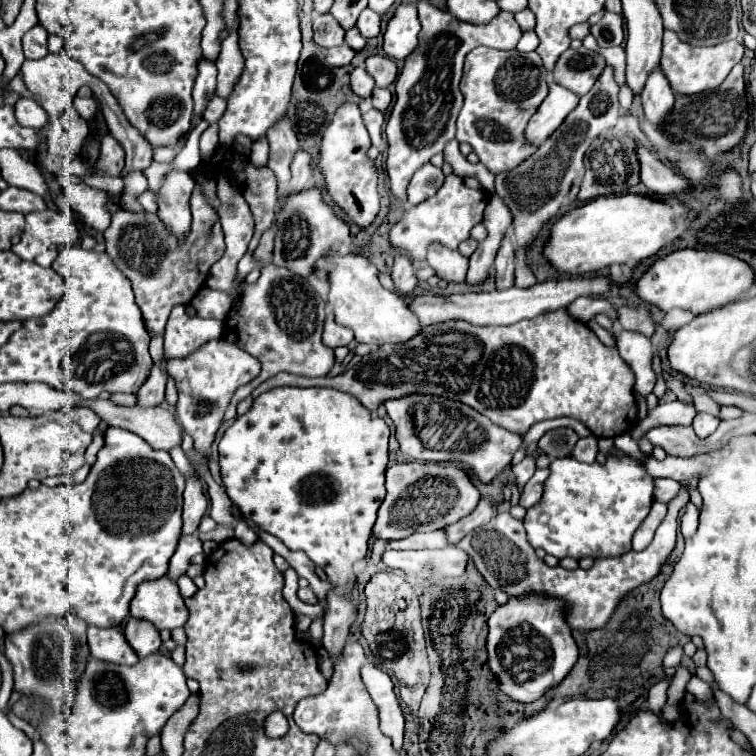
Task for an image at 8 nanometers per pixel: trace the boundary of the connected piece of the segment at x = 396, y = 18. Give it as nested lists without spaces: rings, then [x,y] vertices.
[[[399,5],[385,31],[385,53],[393,59],[405,59],[417,47],[419,19],[415,5]]]

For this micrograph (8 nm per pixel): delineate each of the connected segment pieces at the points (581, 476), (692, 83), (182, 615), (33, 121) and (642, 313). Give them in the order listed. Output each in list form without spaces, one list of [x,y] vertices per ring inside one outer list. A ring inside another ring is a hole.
[[[607,455],[607,463],[579,463],[573,457],[565,459],[553,459],[549,465],[549,479],[545,481],[543,497],[537,505],[533,505],[525,515],[525,529],[527,539],[533,547],[545,549],[549,555],[555,555],[557,559],[573,557],[573,559],[609,559],[609,557],[621,557],[623,553],[631,551],[631,535],[639,527],[639,523],[647,517],[651,503],[653,503],[653,477],[647,475],[647,471],[633,461],[631,457],[615,459]]]
[[[665,31],[661,69],[663,69],[665,77],[669,79],[671,87],[675,89],[675,93],[693,95],[693,93],[701,93],[705,89],[713,89],[713,87],[721,85],[723,79],[727,77],[727,73],[733,69],[733,65],[737,65],[741,61],[743,49],[745,47],[735,39],[715,45],[715,47],[691,47],[687,43],[681,43],[673,31]]]
[[[163,575],[137,587],[131,601],[131,617],[147,619],[157,629],[177,629],[189,619],[189,609],[185,609],[177,581]]]
[[[21,97],[21,101],[17,101],[17,121],[21,121],[21,125],[29,125],[29,127],[43,127],[47,123],[47,113],[29,97]]]
[[[623,305],[617,309],[617,321],[625,331],[635,331],[645,337],[651,337],[655,331],[655,323],[647,309],[631,309]]]

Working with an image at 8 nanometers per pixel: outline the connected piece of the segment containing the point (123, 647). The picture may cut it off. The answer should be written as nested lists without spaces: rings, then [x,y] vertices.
[[[89,627],[87,641],[91,655],[97,659],[119,665],[135,665],[139,661],[137,653],[133,653],[131,645],[125,641],[125,635],[117,627],[109,627],[109,629]]]

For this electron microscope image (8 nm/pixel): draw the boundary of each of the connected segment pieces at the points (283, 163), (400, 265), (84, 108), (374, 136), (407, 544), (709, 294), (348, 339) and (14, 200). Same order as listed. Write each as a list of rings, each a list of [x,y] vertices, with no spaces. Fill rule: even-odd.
[[[287,115],[281,121],[277,121],[277,125],[273,129],[269,129],[267,139],[269,139],[269,163],[267,163],[267,167],[273,169],[279,183],[289,181],[291,179],[289,163],[291,163],[295,151],[299,149],[299,145],[297,145],[297,135],[295,135]]]
[[[401,253],[395,255],[391,279],[403,297],[407,297],[413,291],[413,287],[417,285],[417,277],[415,277],[415,269],[413,269],[413,263],[409,261],[409,257],[401,257]]]
[[[91,97],[91,99],[75,99],[75,109],[85,117],[87,115],[87,121],[95,115],[95,111],[97,111],[97,101]]]
[[[369,109],[367,113],[363,113],[363,123],[371,135],[371,143],[375,147],[381,147],[381,127],[383,127],[383,113],[377,109]]]
[[[441,531],[415,533],[415,535],[407,537],[407,539],[389,543],[391,549],[441,549],[445,545],[447,545],[447,541],[445,541],[445,535]]]
[[[683,249],[657,259],[635,283],[635,293],[641,301],[659,307],[665,313],[671,309],[687,309],[699,315],[735,301],[751,285],[753,269],[741,259],[717,251]]]
[[[327,315],[325,329],[323,329],[323,343],[331,349],[349,347],[353,343],[353,333],[351,333],[351,329],[347,329],[343,325],[337,325],[333,321],[333,315]]]
[[[7,187],[1,193],[1,211],[15,211],[15,213],[31,213],[31,211],[45,211],[45,199],[37,193],[19,187]]]

